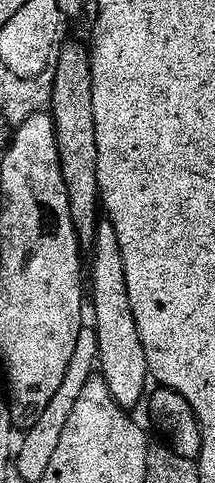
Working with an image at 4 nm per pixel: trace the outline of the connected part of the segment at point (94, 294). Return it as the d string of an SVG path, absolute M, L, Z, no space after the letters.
M100 222L93 254L89 259L89 303L95 306L97 367L109 385L113 401L121 408L132 409L139 402L140 406L148 394L149 372L145 345L141 345L141 333L137 333L137 321L133 321L133 305L129 305L129 285L125 285L125 261L117 241L117 229L113 229L111 223Z

